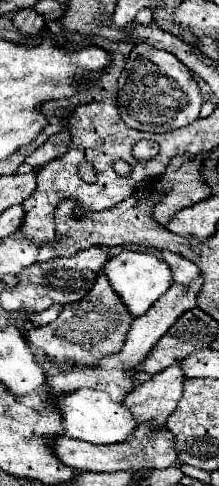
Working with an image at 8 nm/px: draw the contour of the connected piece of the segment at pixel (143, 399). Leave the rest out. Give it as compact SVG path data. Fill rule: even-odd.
M180 363L166 367L152 379L136 385L134 391L124 397L126 407L138 419L138 423L152 419L156 427L162 427L168 415L174 413L176 403L182 399L184 379L186 375L180 369Z

